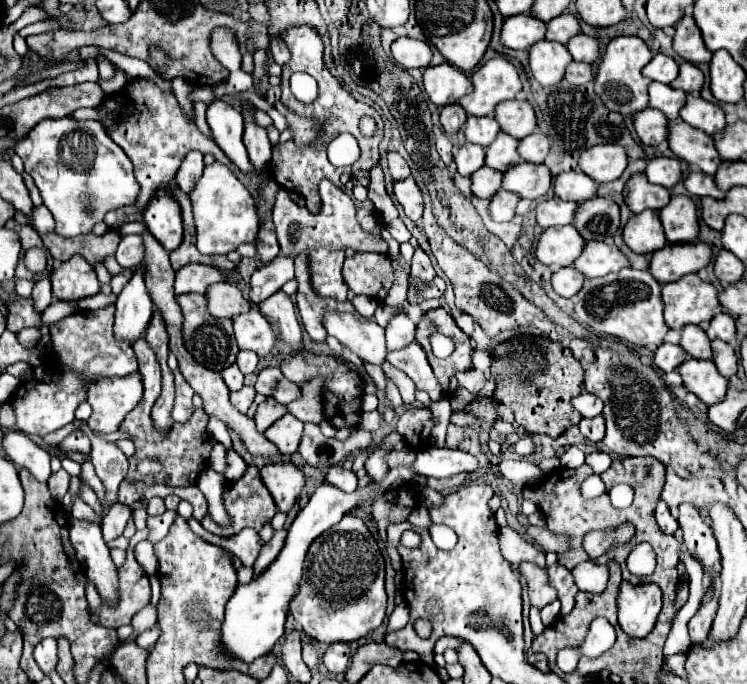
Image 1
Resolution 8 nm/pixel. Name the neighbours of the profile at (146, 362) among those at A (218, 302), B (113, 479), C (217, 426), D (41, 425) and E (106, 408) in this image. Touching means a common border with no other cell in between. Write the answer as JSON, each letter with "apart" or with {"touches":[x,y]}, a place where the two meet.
{"A":"apart","B":{"touches":[127,468]},"C":{"touches":[207,429]},"D":{"touches":[135,356]},"E":{"touches":[138,402]}}

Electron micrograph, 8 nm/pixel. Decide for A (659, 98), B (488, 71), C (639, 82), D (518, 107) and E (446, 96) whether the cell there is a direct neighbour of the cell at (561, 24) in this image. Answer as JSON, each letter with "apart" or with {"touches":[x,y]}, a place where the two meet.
{"A":"apart","B":"apart","C":"apart","D":"apart","E":"apart"}

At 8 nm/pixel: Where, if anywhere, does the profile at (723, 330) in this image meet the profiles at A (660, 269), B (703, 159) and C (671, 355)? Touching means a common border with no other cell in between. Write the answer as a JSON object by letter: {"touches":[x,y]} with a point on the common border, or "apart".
{"A":"apart","B":"apart","C":"apart"}

